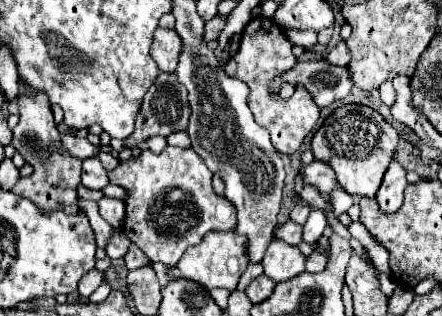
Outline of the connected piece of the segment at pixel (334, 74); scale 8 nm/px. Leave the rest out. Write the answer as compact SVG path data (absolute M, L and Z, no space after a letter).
M325 59L319 61L299 61L293 71L287 71L281 75L281 79L273 79L271 87L277 91L283 83L289 83L293 87L303 85L309 93L313 93L313 101L319 109L331 105L337 99L343 99L351 91L349 71L347 67L329 65Z

